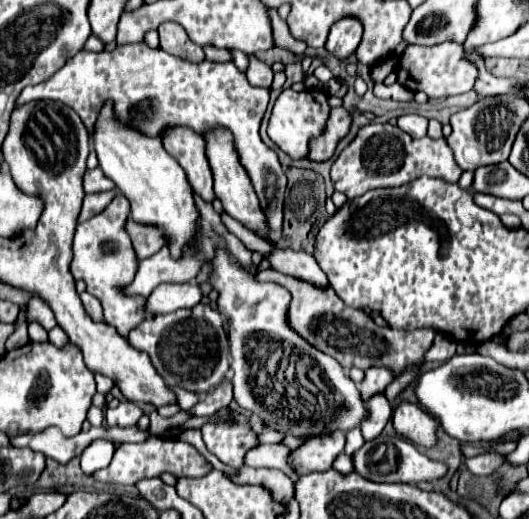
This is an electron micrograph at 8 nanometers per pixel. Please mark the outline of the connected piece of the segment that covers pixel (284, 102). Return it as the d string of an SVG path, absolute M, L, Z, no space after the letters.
M283 89L281 95L277 97L271 119L269 119L267 133L271 141L285 151L293 159L303 159L309 155L309 143L323 135L325 125L329 121L329 95L321 89L307 89L307 91L293 91L293 89Z

